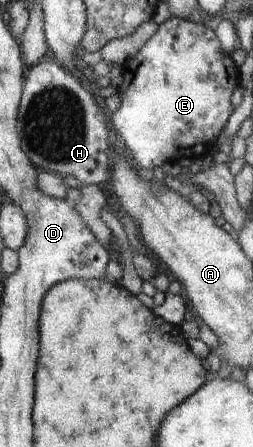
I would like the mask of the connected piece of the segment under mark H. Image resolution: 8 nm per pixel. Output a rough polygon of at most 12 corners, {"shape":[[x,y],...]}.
{"shape":[[57,62],[24,77],[20,147],[38,170],[109,178],[92,94]]}

